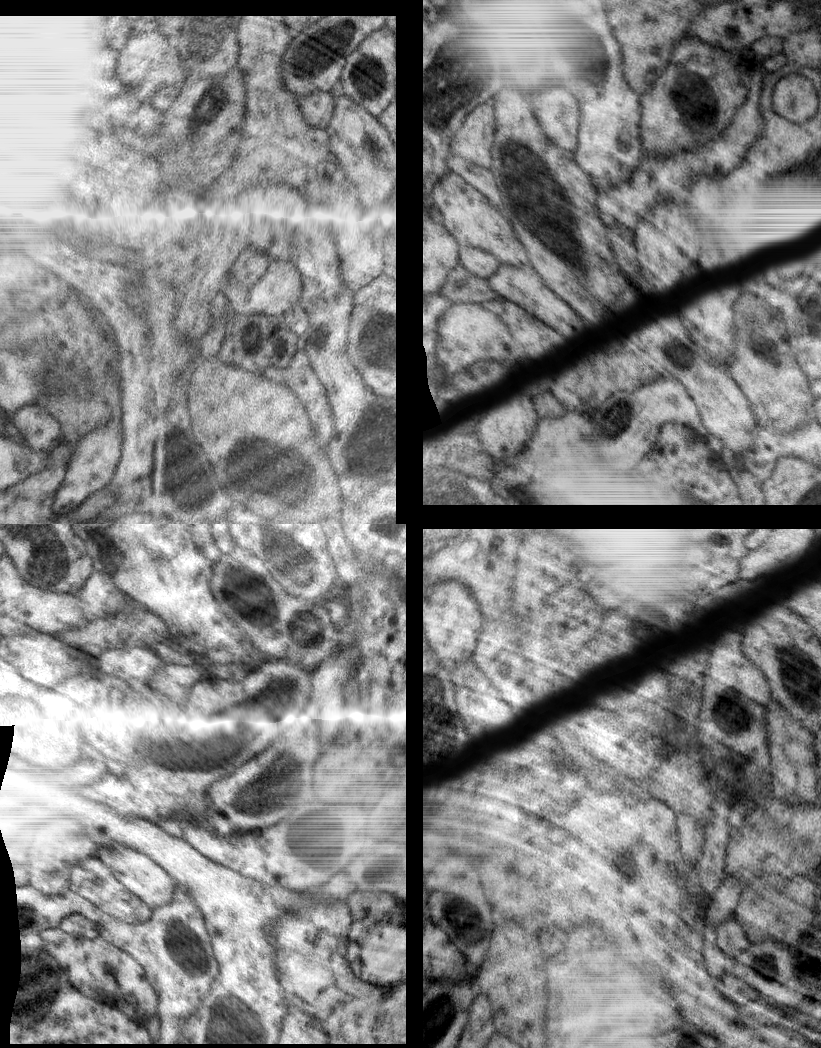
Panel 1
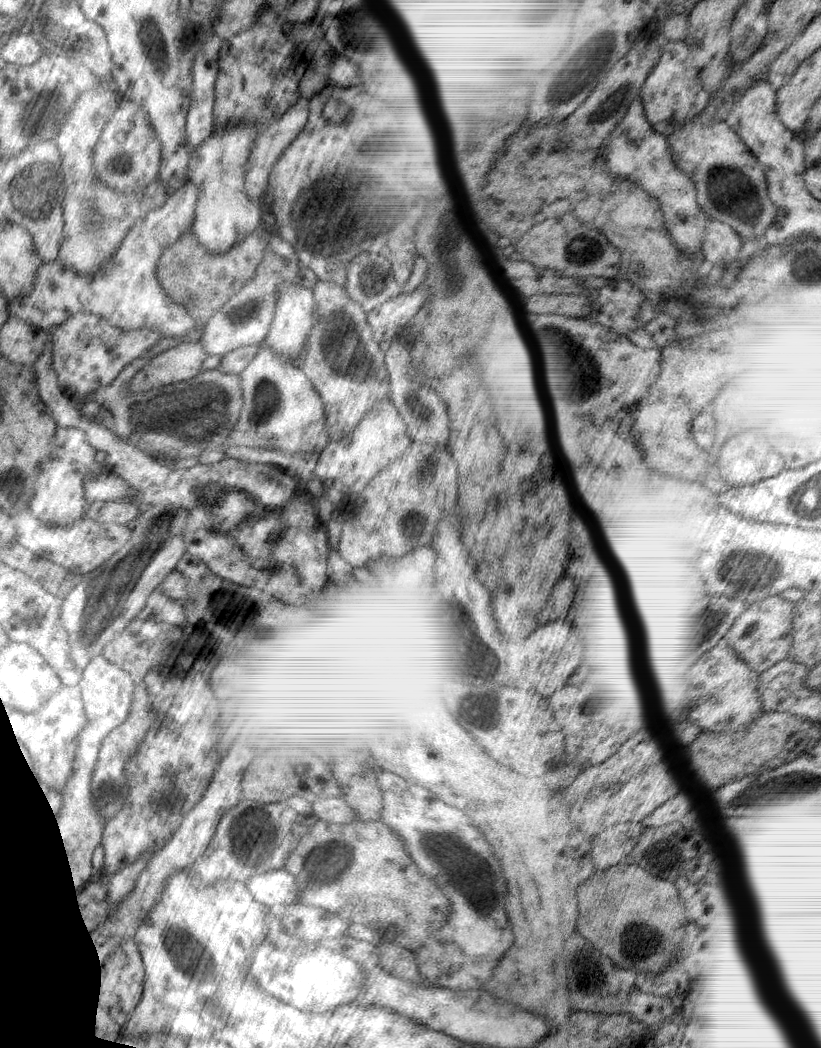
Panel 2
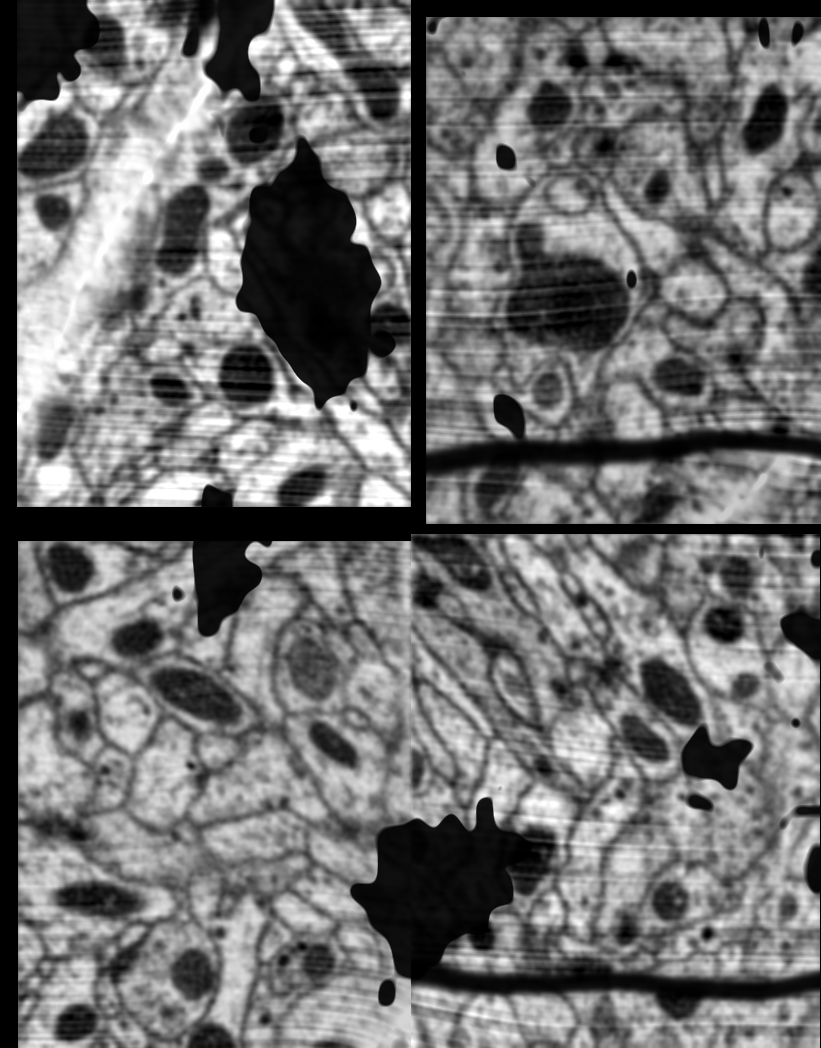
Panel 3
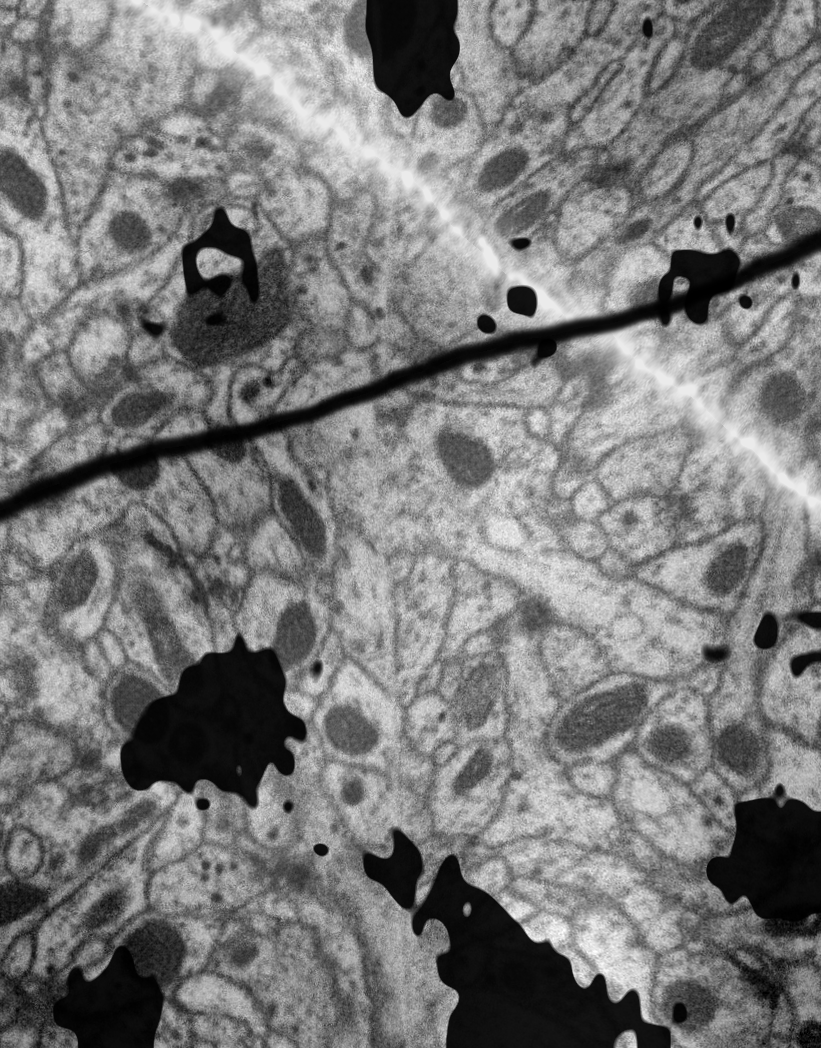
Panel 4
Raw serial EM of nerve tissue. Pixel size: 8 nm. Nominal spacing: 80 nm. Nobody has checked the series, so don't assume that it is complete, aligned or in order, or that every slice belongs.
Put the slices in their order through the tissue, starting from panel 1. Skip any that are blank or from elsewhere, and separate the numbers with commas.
1, 4, 3, 2

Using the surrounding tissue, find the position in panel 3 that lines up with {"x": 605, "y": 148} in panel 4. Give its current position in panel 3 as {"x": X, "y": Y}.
{"x": 570, "y": 668}

